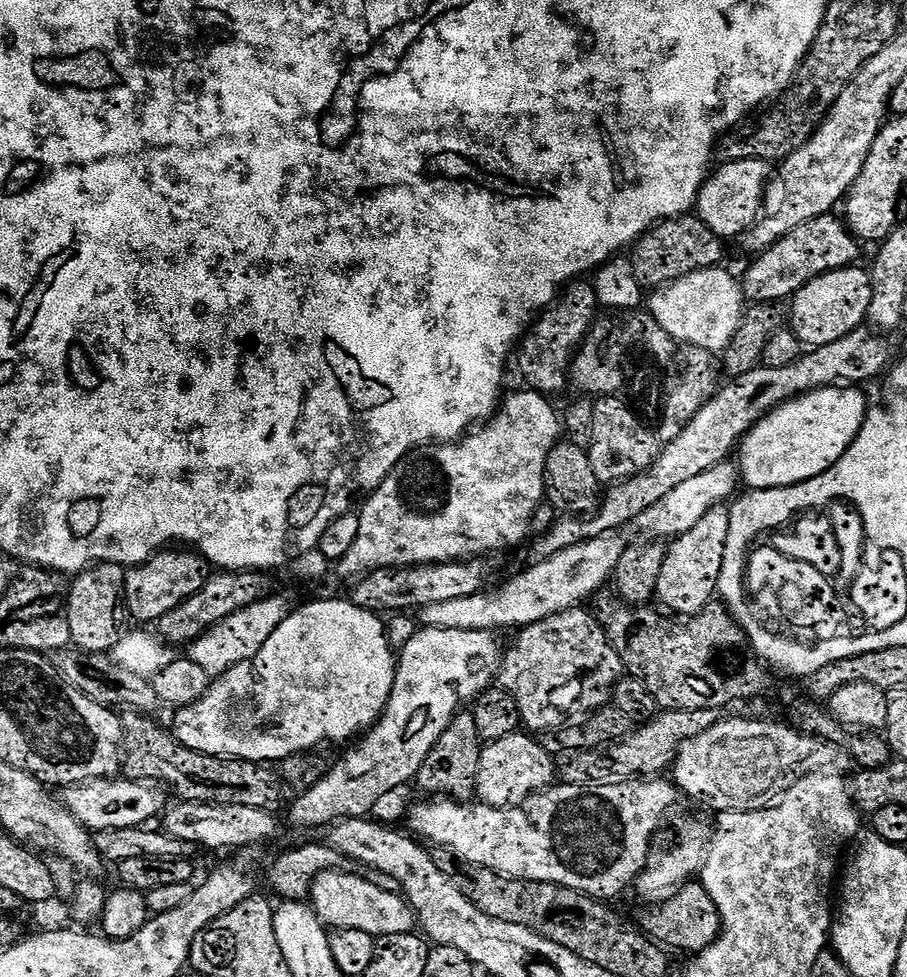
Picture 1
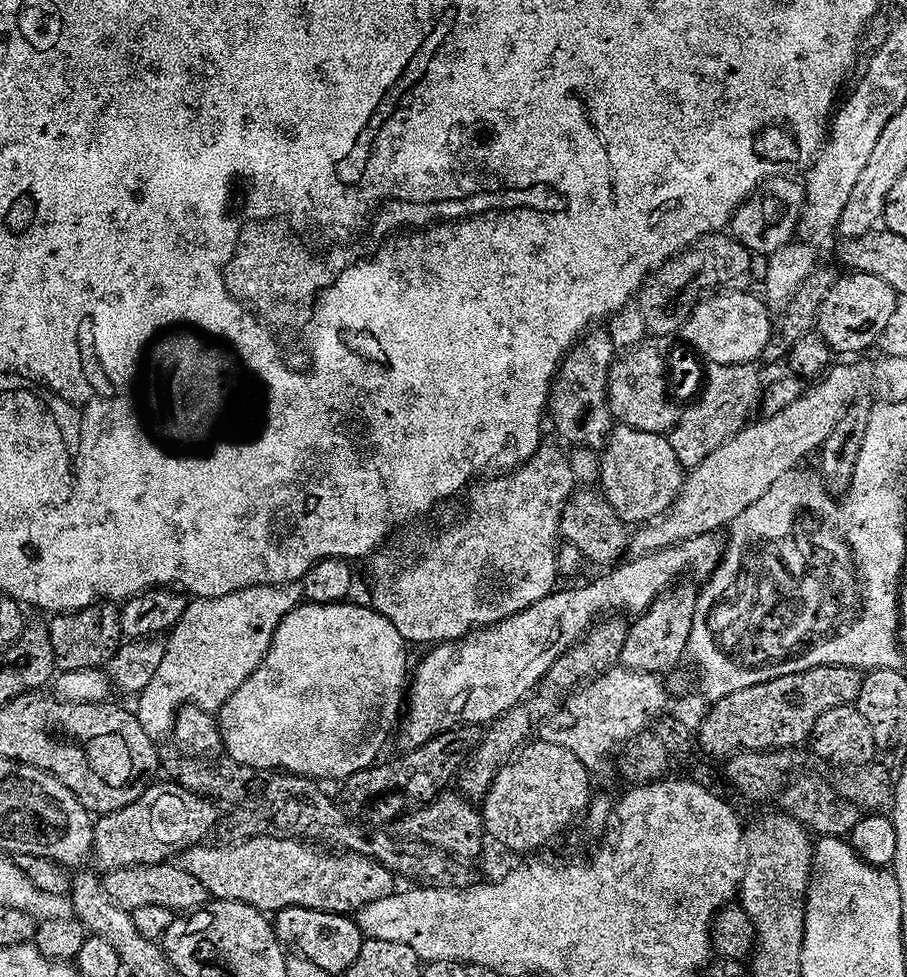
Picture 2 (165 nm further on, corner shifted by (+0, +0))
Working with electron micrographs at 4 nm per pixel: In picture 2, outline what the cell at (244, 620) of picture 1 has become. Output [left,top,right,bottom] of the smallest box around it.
[138,584,305,742]

